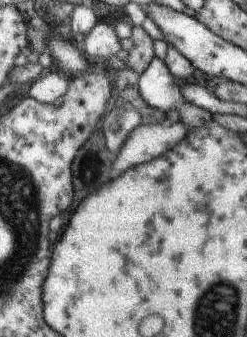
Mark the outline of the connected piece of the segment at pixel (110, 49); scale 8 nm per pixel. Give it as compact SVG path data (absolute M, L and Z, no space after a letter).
M102 18L86 34L80 48L85 55L91 58L95 59L95 57L99 56L108 60L120 56L126 49L126 44L118 39L113 21Z

